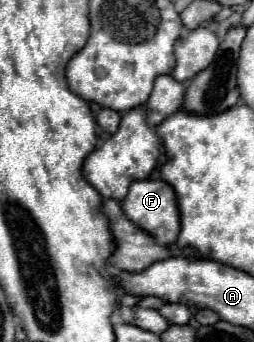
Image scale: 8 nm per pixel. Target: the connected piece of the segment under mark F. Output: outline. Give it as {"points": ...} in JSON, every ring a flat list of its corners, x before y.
{"points":[[151,179,133,181,121,205,123,205,123,213,127,213,127,217,131,217,135,225,139,225,139,229,143,229,145,233,151,233,151,237,155,237,159,245,175,245,177,235,179,235,179,209,177,209,175,193,167,183,159,179,157,181,151,181]]}

